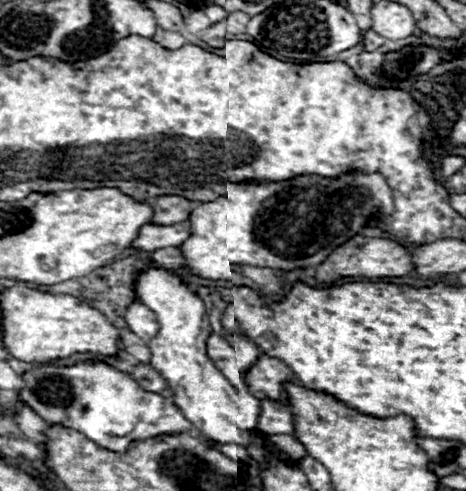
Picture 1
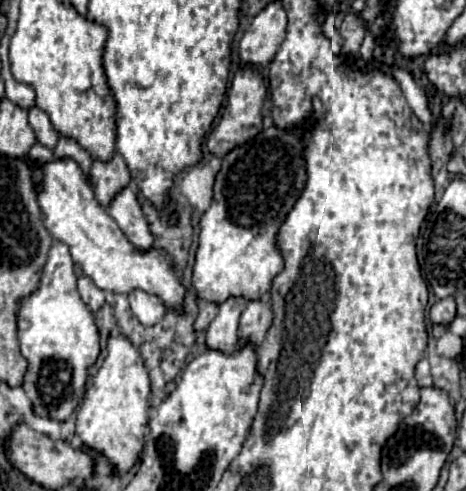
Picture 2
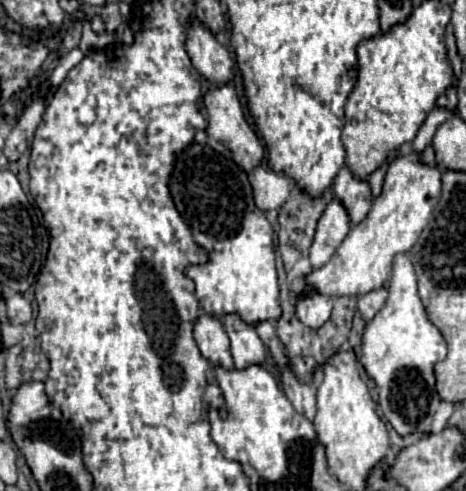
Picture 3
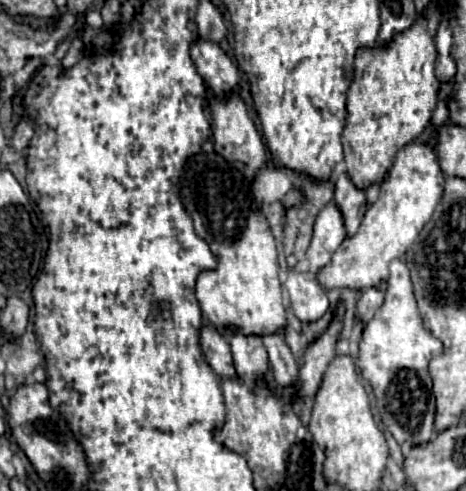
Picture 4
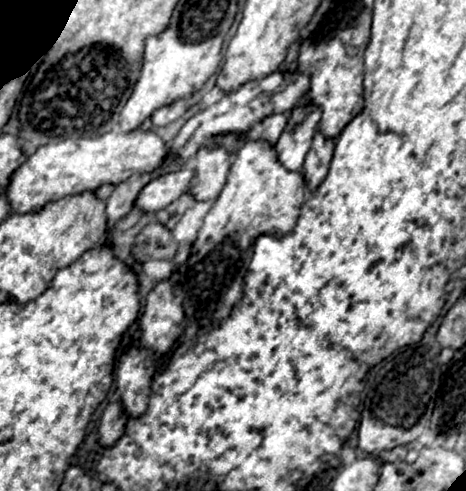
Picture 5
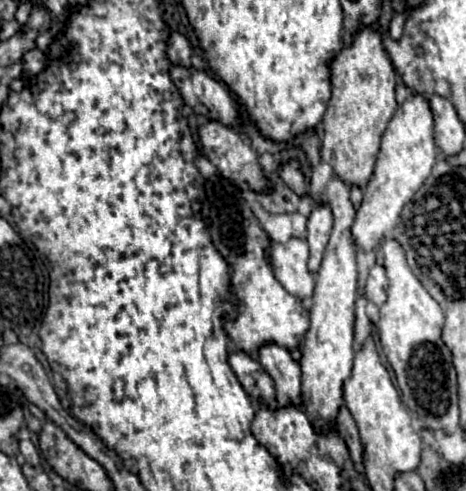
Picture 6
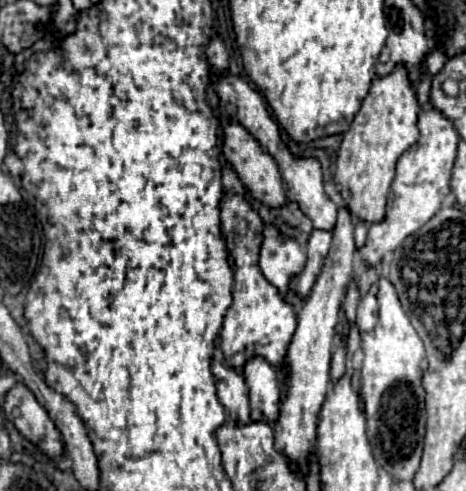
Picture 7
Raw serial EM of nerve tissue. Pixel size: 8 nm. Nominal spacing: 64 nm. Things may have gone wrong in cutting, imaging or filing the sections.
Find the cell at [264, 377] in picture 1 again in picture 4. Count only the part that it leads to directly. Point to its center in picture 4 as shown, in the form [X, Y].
[350, 201]

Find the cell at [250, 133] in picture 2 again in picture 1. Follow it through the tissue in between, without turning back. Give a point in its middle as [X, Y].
[379, 257]

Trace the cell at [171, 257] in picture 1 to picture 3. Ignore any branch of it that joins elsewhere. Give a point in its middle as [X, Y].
[288, 473]

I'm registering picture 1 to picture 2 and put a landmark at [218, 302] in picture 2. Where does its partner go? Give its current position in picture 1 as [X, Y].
[169, 251]

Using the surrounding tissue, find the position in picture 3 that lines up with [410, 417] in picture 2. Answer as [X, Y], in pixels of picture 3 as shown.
[55, 410]

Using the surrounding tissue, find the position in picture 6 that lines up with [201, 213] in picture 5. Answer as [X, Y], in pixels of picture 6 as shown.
[279, 242]

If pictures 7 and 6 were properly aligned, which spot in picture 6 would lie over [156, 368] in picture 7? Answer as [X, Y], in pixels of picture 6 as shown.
[180, 380]

